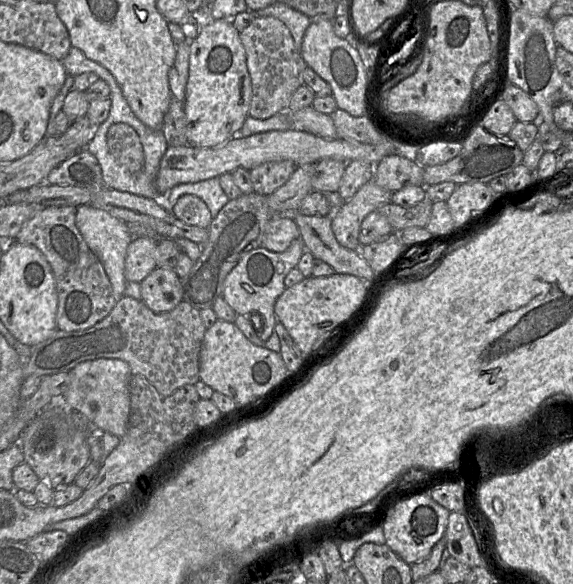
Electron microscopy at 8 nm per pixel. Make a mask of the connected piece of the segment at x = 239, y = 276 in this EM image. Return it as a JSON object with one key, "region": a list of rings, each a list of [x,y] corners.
{"region":[[[301,238],[292,241],[284,252],[272,252],[260,247],[246,253],[225,278],[222,297],[237,315],[251,315],[258,318],[258,336],[267,341],[277,323],[274,305],[285,290],[284,280],[287,274],[297,267],[300,257],[305,252]]]}

